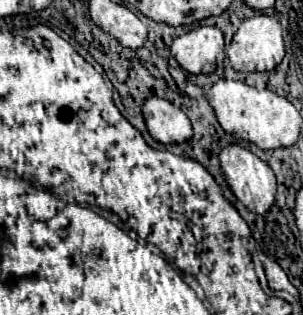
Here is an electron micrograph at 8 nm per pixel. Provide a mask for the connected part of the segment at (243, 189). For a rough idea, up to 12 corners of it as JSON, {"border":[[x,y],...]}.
{"border":[[228,145],[222,173],[258,215],[276,199],[274,171],[250,149]]}

